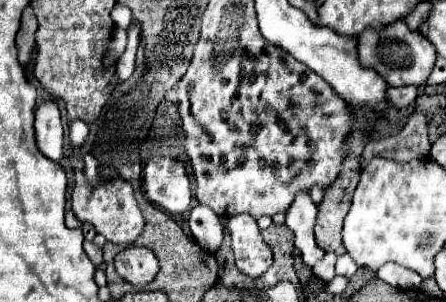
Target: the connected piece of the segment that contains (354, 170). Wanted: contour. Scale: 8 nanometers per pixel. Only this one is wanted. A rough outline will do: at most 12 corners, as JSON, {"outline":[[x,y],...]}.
{"outline":[[359,153],[345,169],[319,203],[317,245],[337,255],[343,221],[361,177]]}

